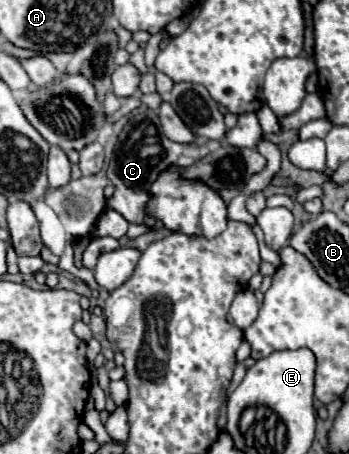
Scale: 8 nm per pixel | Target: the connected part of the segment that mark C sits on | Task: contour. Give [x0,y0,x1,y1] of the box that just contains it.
[108,109,208,231]

